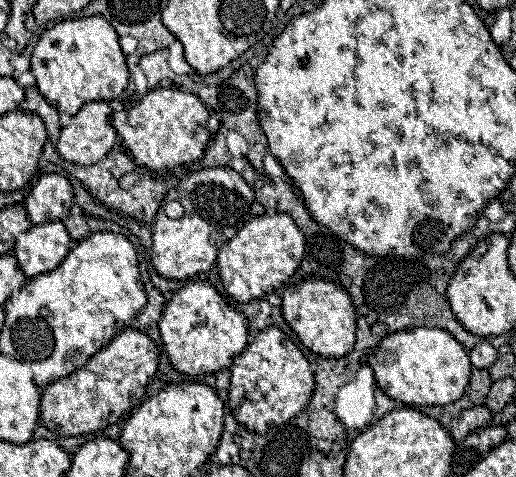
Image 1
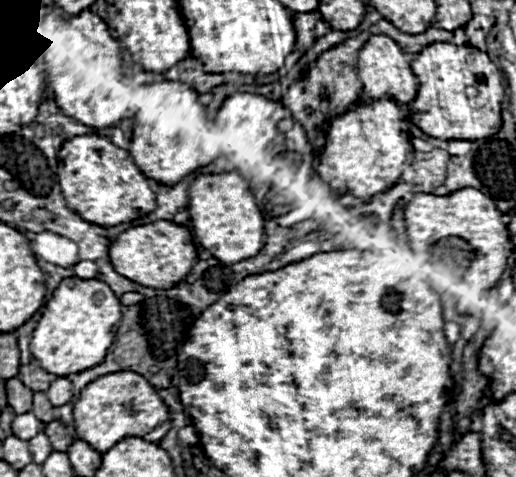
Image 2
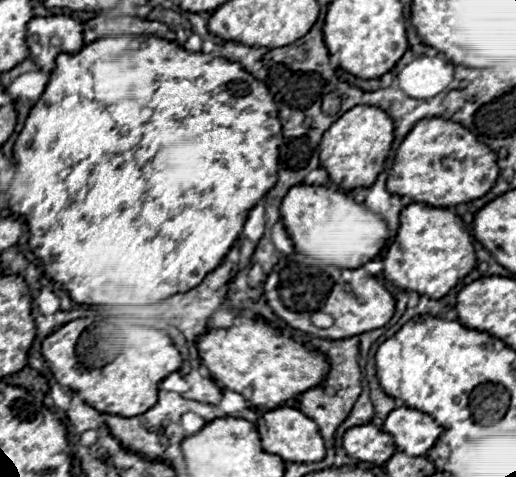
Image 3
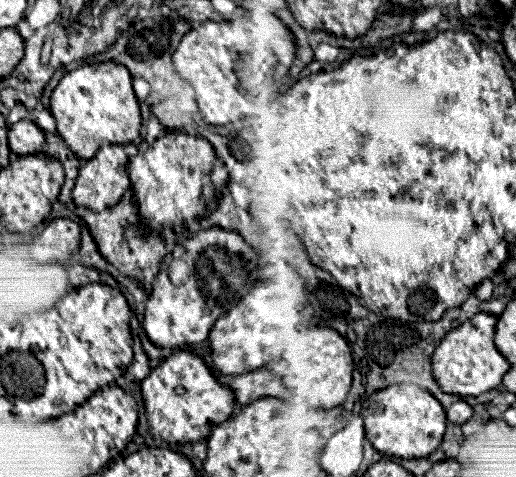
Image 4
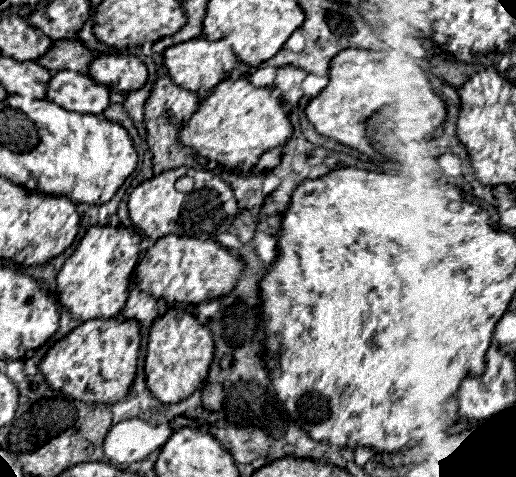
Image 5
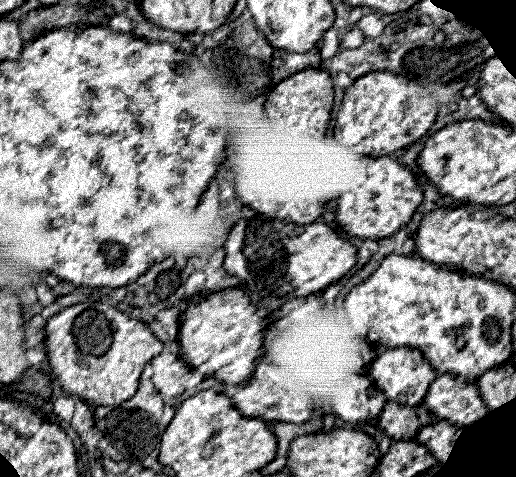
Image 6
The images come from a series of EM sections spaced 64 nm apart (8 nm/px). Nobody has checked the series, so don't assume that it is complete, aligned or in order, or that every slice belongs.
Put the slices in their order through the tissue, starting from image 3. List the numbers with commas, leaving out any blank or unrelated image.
3, 5, 4, 1, 2, 6

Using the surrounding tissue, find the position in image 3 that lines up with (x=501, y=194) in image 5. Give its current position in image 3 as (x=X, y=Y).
(x=7, y=266)

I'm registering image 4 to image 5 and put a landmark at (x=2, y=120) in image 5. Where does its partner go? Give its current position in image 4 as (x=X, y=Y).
(x=7, y=375)

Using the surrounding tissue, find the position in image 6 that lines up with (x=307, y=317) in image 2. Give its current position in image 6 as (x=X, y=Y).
(x=153, y=178)

